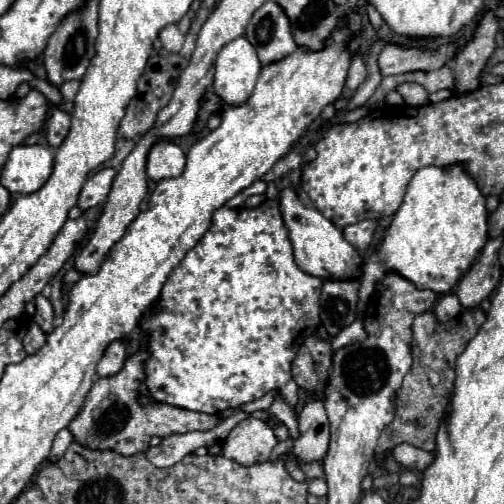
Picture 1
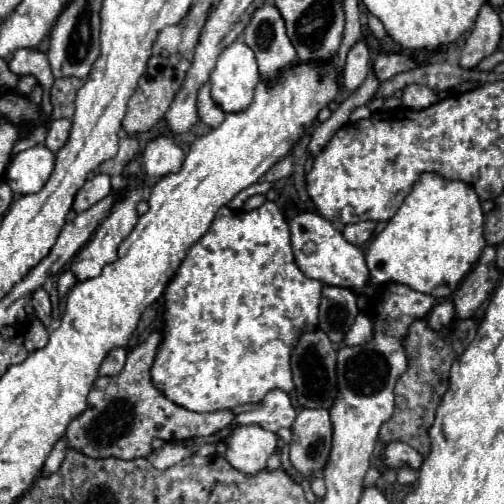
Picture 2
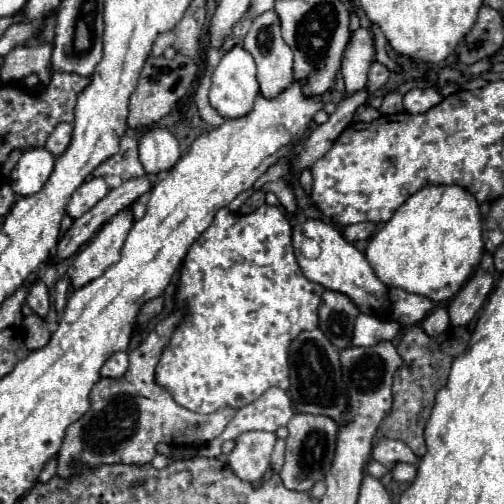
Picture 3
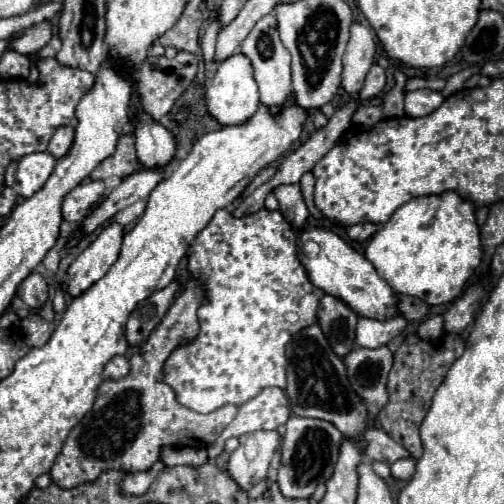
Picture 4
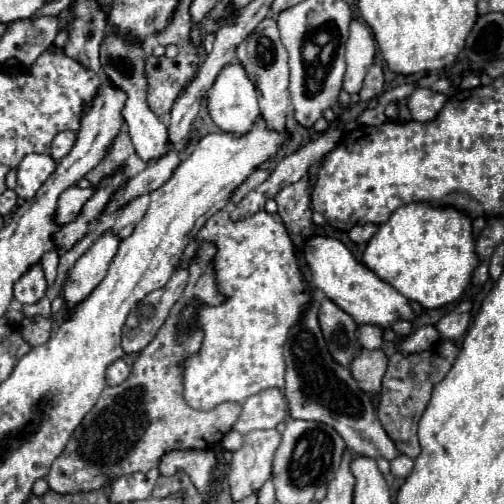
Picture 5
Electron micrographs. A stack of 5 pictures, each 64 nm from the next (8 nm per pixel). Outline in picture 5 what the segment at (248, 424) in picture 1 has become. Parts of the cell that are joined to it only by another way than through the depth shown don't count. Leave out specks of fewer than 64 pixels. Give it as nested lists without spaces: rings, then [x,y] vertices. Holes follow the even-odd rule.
[[[256,430],[244,436],[242,448],[232,454],[228,484],[232,500],[244,500],[272,474],[272,458],[280,444],[278,430]]]

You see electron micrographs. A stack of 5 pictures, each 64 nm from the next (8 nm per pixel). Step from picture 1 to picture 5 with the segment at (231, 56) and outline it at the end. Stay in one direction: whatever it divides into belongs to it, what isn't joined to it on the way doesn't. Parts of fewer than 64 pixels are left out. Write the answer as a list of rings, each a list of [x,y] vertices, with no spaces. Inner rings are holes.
[[[234,60],[228,66],[224,66],[220,70],[220,76],[216,76],[216,82],[212,84],[212,88],[208,90],[208,112],[212,116],[212,120],[224,130],[224,132],[236,132],[236,134],[246,134],[256,116],[260,114],[258,108],[258,94],[254,84],[248,78],[248,72],[244,68],[242,62]]]

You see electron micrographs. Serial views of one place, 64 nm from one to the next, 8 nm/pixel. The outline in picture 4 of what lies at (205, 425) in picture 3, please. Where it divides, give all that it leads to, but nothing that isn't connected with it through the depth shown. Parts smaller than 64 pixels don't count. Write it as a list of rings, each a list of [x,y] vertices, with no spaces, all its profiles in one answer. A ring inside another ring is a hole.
[[[190,280],[150,338],[130,356],[128,376],[116,382],[102,382],[98,386],[92,412],[88,412],[82,422],[70,430],[62,452],[50,468],[52,482],[62,488],[72,488],[76,484],[96,480],[96,476],[108,468],[120,468],[126,472],[148,470],[158,460],[162,446],[204,448],[212,444],[234,420],[238,412],[236,406],[226,404],[210,414],[198,414],[178,404],[174,390],[162,382],[160,370],[168,354],[180,342],[194,338],[198,332],[196,310],[200,304],[204,304],[204,290],[198,280]]]

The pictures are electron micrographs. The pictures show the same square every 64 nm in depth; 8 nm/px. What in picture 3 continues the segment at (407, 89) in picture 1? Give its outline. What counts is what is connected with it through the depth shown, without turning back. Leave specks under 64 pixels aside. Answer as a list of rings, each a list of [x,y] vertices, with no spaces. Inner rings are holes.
[[[412,88],[404,96],[404,110],[408,110],[410,114],[420,114],[436,106],[440,100],[442,100],[442,94],[434,88]]]

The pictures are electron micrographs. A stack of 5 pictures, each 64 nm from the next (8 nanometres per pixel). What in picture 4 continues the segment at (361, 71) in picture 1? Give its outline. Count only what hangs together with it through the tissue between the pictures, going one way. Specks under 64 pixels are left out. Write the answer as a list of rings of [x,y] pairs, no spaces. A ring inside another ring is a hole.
[[[354,22],[350,28],[348,48],[344,52],[342,88],[348,94],[358,94],[364,86],[368,68],[374,64],[376,56],[376,36],[370,28]]]

